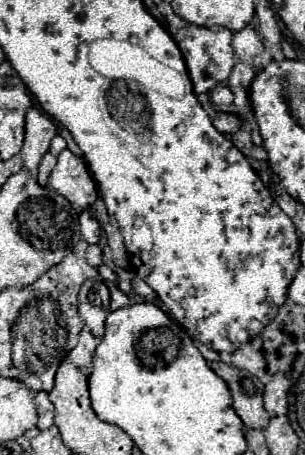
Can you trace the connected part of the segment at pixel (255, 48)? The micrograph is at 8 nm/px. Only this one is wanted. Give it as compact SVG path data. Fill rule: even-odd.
M249 26L233 32L233 52L235 52L237 60L249 62L255 54L259 54L263 50L265 50L265 44Z

